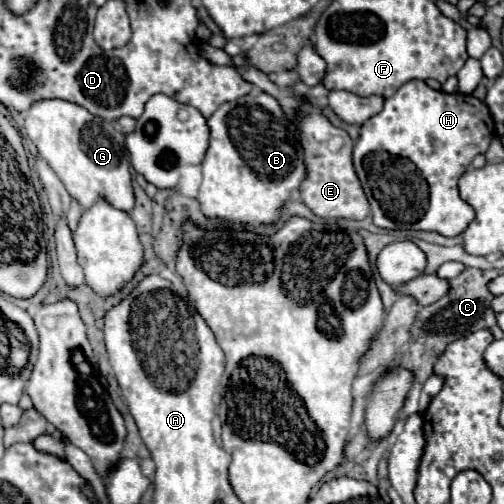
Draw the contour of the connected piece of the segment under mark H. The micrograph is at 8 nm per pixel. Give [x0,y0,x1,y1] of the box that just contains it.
[354,80,494,236]

